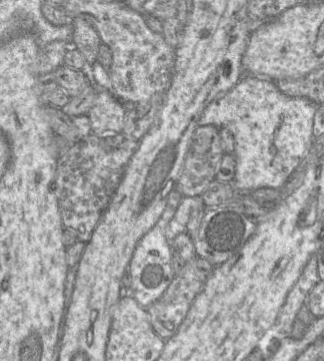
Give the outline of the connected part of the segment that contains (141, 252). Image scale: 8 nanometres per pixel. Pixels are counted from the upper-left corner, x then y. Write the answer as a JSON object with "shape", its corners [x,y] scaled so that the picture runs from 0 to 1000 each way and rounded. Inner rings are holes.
{"shape":[[[537,521],[515,548],[512,573],[485,618],[429,665],[395,734],[395,759],[404,770],[401,809],[423,837],[457,853],[509,809],[540,756],[531,731],[528,670],[512,657],[512,626],[534,604],[565,543]]]}

